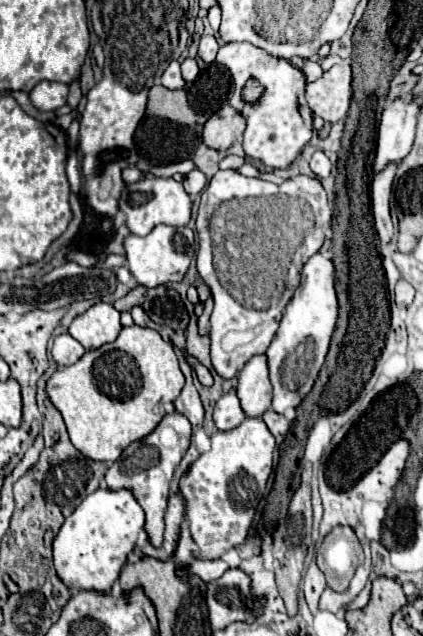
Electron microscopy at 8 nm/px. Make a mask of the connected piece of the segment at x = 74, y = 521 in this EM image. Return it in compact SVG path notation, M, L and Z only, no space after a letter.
M107 486L97 488L65 520L53 542L53 560L57 574L73 592L89 588L99 592L111 590L123 562L127 562L129 552L133 552L143 526L145 512L131 490L109 490Z

